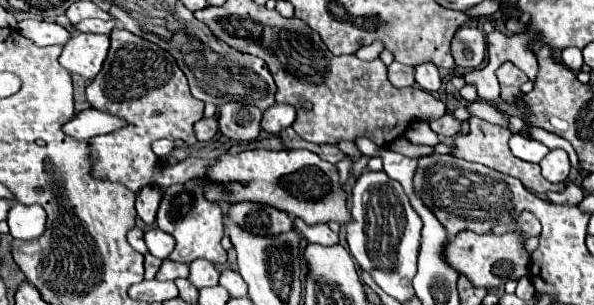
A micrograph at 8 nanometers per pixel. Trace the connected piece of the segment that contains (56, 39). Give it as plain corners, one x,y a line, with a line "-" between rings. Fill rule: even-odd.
28,19
28,21
20,21
16,31
20,35
24,35
26,39
30,39
32,43
36,43
38,47
46,47
46,45
64,45
66,39
70,37
70,33
66,29
56,29
54,23
42,21
42,19

